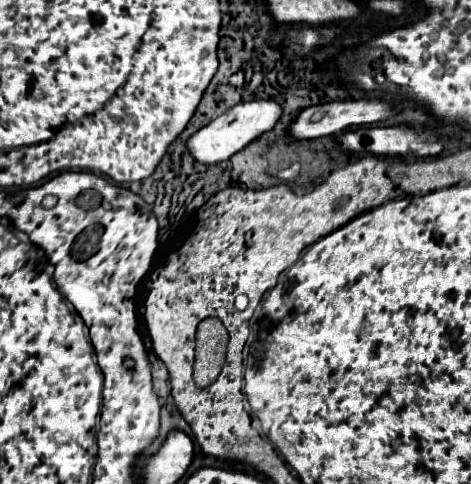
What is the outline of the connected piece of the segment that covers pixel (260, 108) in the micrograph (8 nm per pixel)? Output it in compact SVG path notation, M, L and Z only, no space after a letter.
M275 101L239 103L239 105L231 107L231 109L227 109L223 115L209 121L205 127L197 129L185 141L185 149L197 163L203 163L203 165L213 165L213 163L227 161L233 153L241 151L249 141L257 139L265 131L271 131L275 127L279 115L281 115L281 107Z

